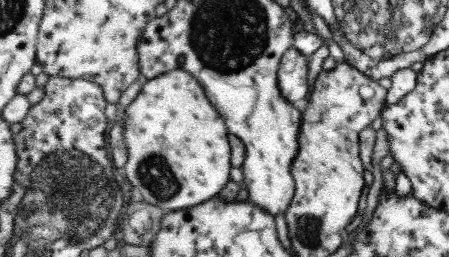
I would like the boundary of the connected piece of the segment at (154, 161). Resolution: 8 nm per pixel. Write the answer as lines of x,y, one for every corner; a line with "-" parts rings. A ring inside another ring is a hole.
176,69
153,79
147,79
136,98
125,108
125,141
128,163
123,174
142,196
142,203
167,211
196,207
212,200
232,180
230,170
230,142
224,118
216,112
200,81
187,70

